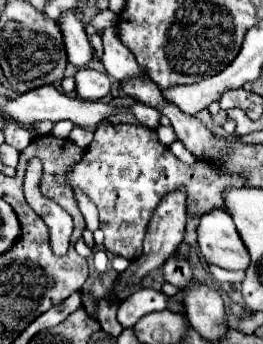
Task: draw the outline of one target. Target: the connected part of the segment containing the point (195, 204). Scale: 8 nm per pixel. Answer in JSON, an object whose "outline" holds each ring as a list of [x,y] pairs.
{"outline":[[[108,124],[98,126],[92,144],[84,158],[66,174],[72,188],[80,188],[100,212],[100,228],[104,230],[104,248],[116,256],[136,260],[142,254],[142,240],[146,234],[152,210],[164,194],[186,186],[188,214],[204,214],[212,208],[224,208],[222,176],[226,186],[244,186],[246,178],[240,174],[220,172],[214,162],[196,160],[192,166],[180,162],[160,140],[154,128],[140,124]]]}

